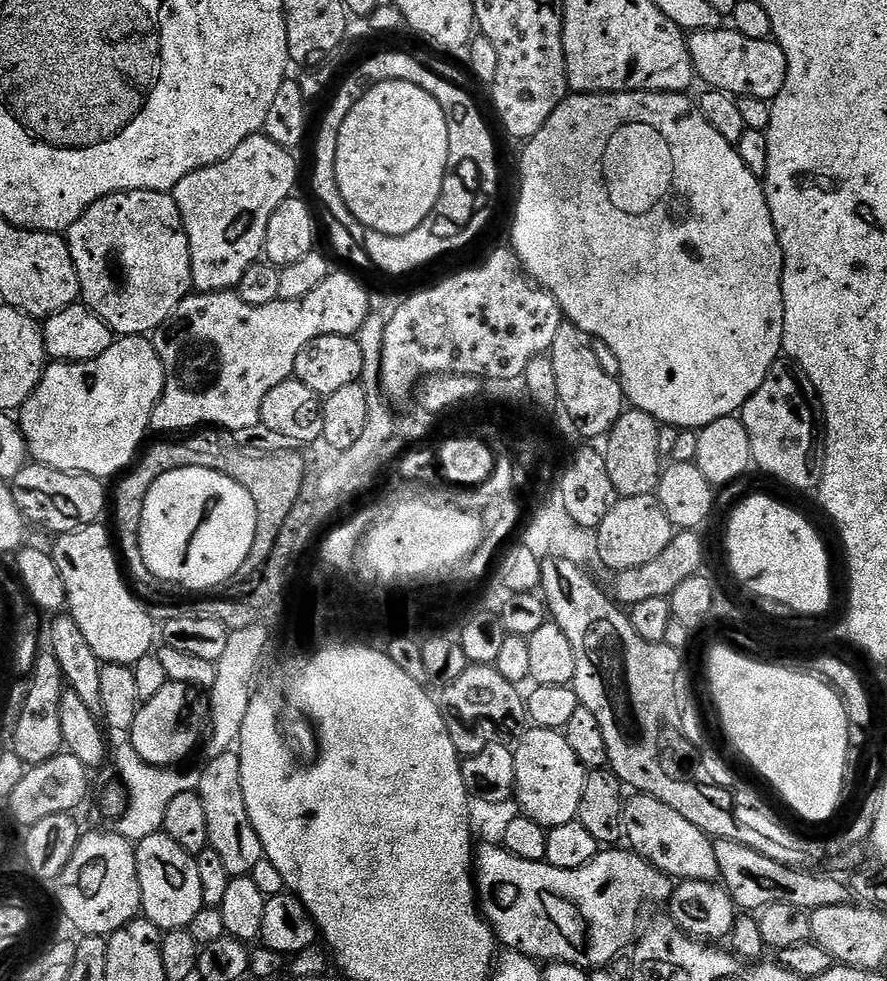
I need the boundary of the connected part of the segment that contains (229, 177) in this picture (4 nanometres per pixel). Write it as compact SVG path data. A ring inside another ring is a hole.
M257 134L246 138L246 142L242 142L242 146L238 146L238 150L234 150L234 154L230 154L222 162L194 170L194 174L186 174L186 178L182 178L182 182L178 182L174 195L178 210L182 214L184 228L188 231L190 254L192 255L192 286L196 292L227 292L236 289L242 282L242 274L246 274L246 270L250 270L250 266L264 256L266 226L270 226L270 218L274 214L274 210L278 210L278 206L282 206L282 202L295 193L292 191L296 188L296 160L292 156L295 155L289 149L278 146L269 136Z

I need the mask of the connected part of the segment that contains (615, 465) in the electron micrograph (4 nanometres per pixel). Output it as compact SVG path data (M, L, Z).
M626 410L608 433L606 443L608 445L602 448L604 461L617 497L651 496L659 489L662 471L660 424L654 417L645 412Z

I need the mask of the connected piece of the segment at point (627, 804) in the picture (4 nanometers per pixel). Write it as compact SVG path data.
M632 794L624 802L624 836L633 844L637 855L643 856L649 864L669 878L682 880L721 879L716 844L713 837L706 835L694 822L686 822L678 810L670 810L658 798L643 794Z

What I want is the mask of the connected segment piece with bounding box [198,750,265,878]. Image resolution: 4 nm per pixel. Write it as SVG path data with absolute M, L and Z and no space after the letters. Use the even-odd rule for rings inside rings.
M228 751L221 757L207 761L208 765L199 773L199 794L202 806L206 806L206 824L210 826L208 843L211 851L222 858L222 866L226 866L229 877L247 876L255 868L261 867L265 859L264 847L254 830L246 810L246 798L242 798L242 762L240 753Z

